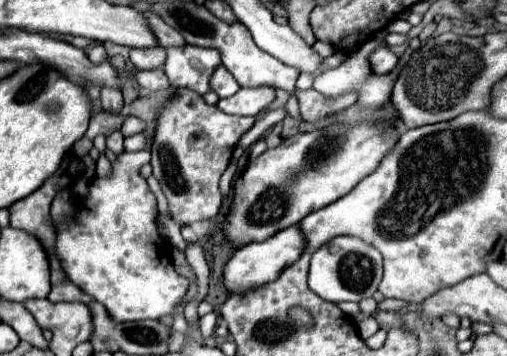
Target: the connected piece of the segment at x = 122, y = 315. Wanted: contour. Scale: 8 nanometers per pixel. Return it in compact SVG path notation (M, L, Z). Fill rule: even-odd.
M148 149L137 153L121 153L113 163L113 171L109 177L95 177L89 195L81 201L77 209L75 223L57 223L57 257L67 273L67 277L79 285L85 293L89 293L95 301L103 303L117 323L123 321L139 321L139 319L159 319L161 315L171 315L179 299L187 293L189 281L175 273L171 265L171 245L157 231L155 215L157 201L149 191L147 181L139 175L139 167L149 163L151 153Z

